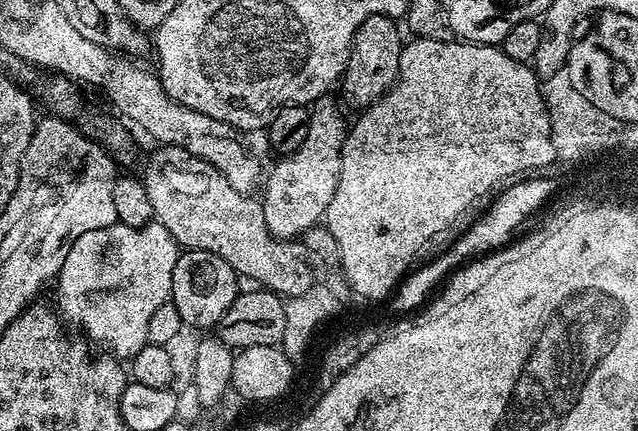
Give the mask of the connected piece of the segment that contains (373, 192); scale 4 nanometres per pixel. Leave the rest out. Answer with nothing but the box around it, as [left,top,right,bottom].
[325,38,557,298]

